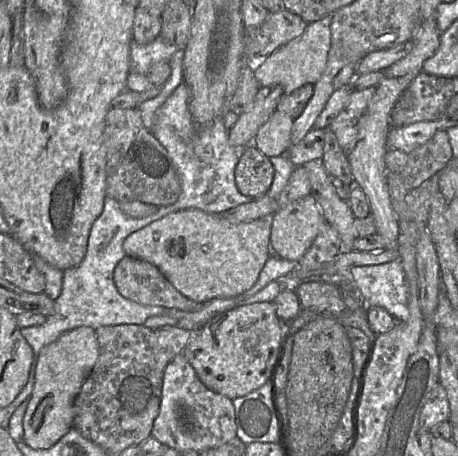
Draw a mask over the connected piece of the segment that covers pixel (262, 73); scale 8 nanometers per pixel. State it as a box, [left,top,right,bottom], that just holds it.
[253,16,331,94]

